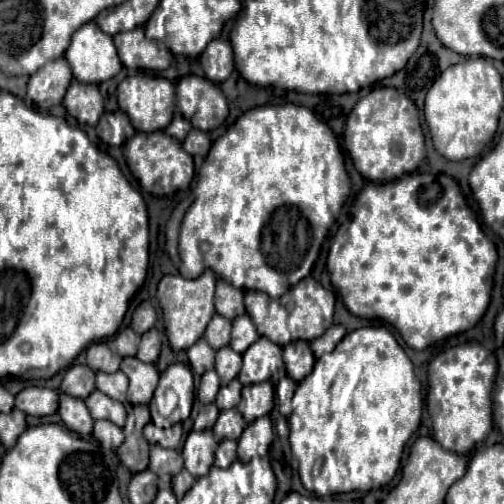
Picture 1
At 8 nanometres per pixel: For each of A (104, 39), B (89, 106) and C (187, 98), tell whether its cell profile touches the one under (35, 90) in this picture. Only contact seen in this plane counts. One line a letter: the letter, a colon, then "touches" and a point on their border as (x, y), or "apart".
A: touches (69, 67)
B: touches (66, 90)
C: apart

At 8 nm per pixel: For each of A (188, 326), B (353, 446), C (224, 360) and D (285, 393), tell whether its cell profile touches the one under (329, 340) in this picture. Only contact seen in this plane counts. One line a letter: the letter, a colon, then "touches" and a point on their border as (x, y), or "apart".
A: apart
B: touches (333, 349)
C: apart
D: apart

